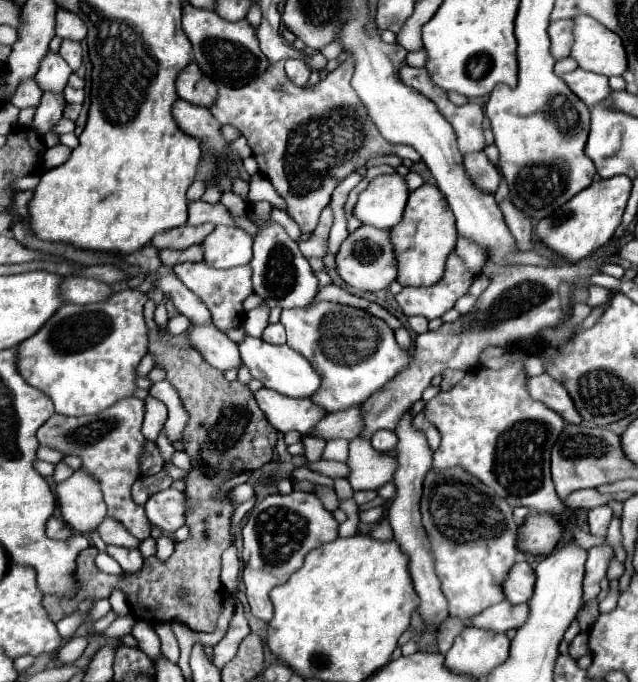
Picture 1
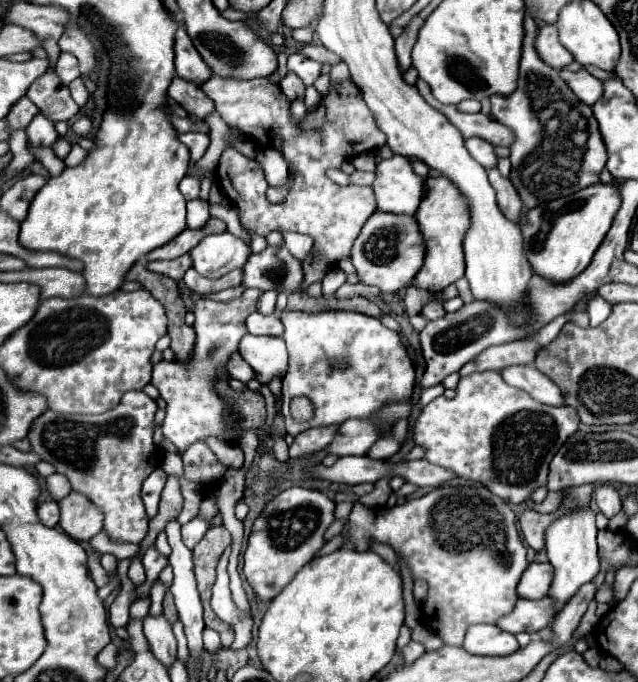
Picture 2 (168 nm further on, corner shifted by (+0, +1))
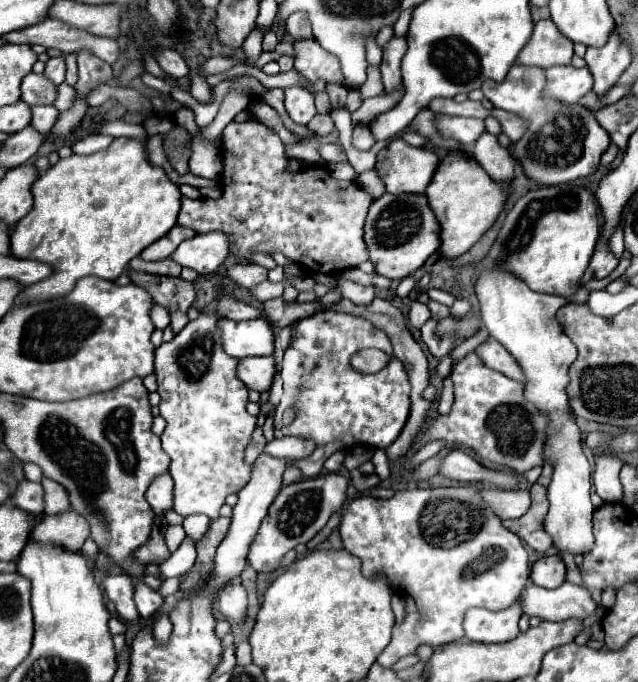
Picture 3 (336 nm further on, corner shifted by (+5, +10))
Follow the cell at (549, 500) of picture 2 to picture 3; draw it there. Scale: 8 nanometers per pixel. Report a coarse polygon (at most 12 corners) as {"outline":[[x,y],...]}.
{"outline":[[483,487],[501,519],[517,519],[531,505],[523,489]]}

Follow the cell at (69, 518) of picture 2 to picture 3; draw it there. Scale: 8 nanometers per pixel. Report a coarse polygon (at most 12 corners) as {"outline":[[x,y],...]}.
{"outline":[[75,509],[45,515],[33,539],[79,551],[89,523]]}

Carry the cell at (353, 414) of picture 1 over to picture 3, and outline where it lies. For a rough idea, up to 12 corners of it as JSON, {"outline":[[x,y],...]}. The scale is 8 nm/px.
{"outline":[[293,435],[265,445],[271,457],[303,459],[315,443]]}

